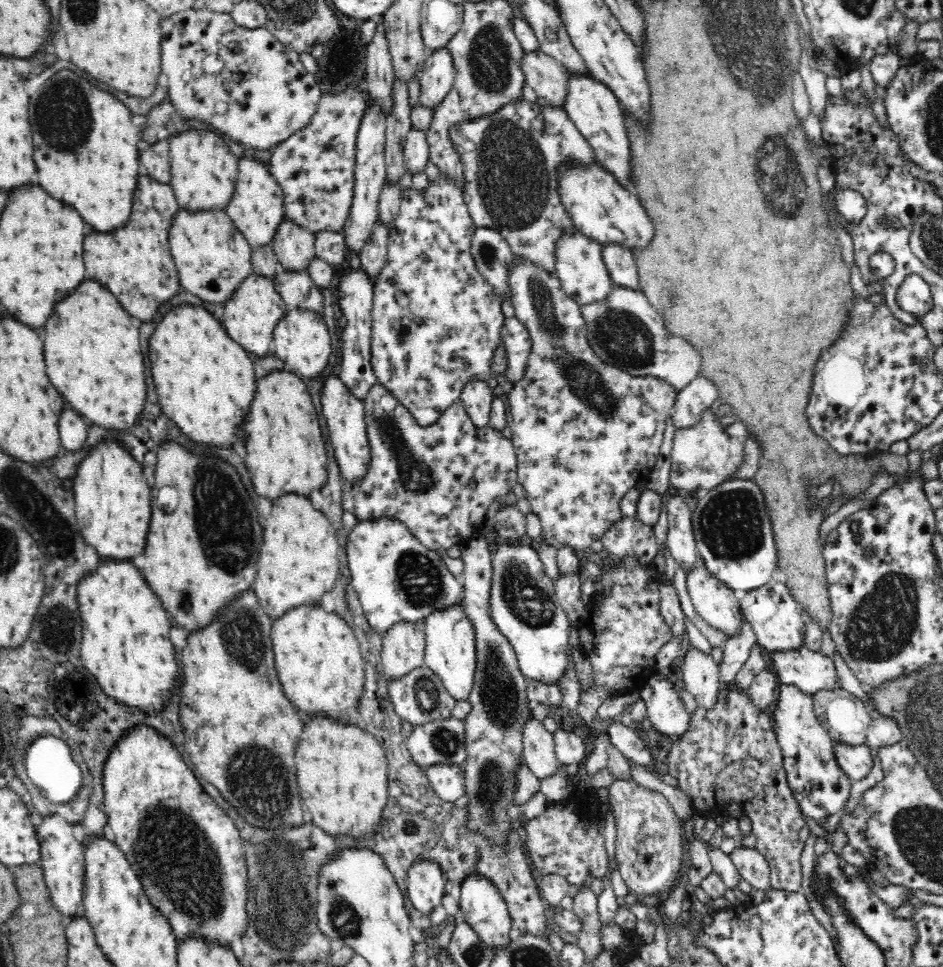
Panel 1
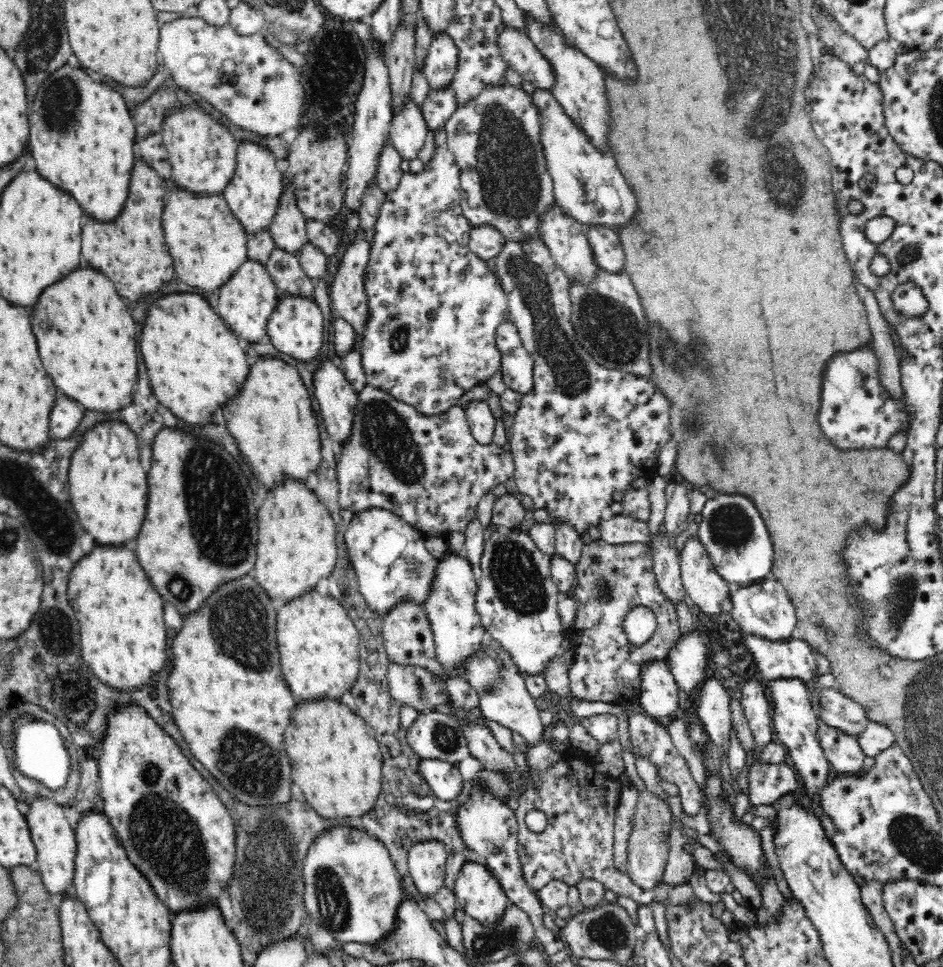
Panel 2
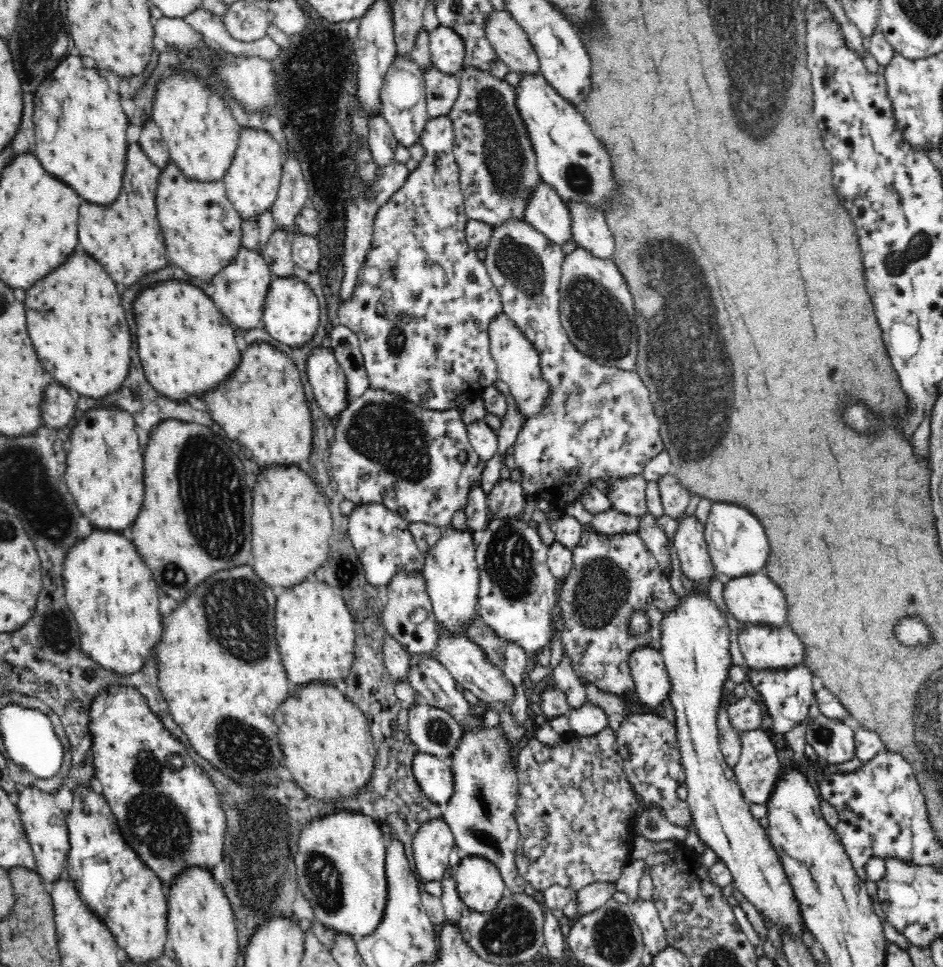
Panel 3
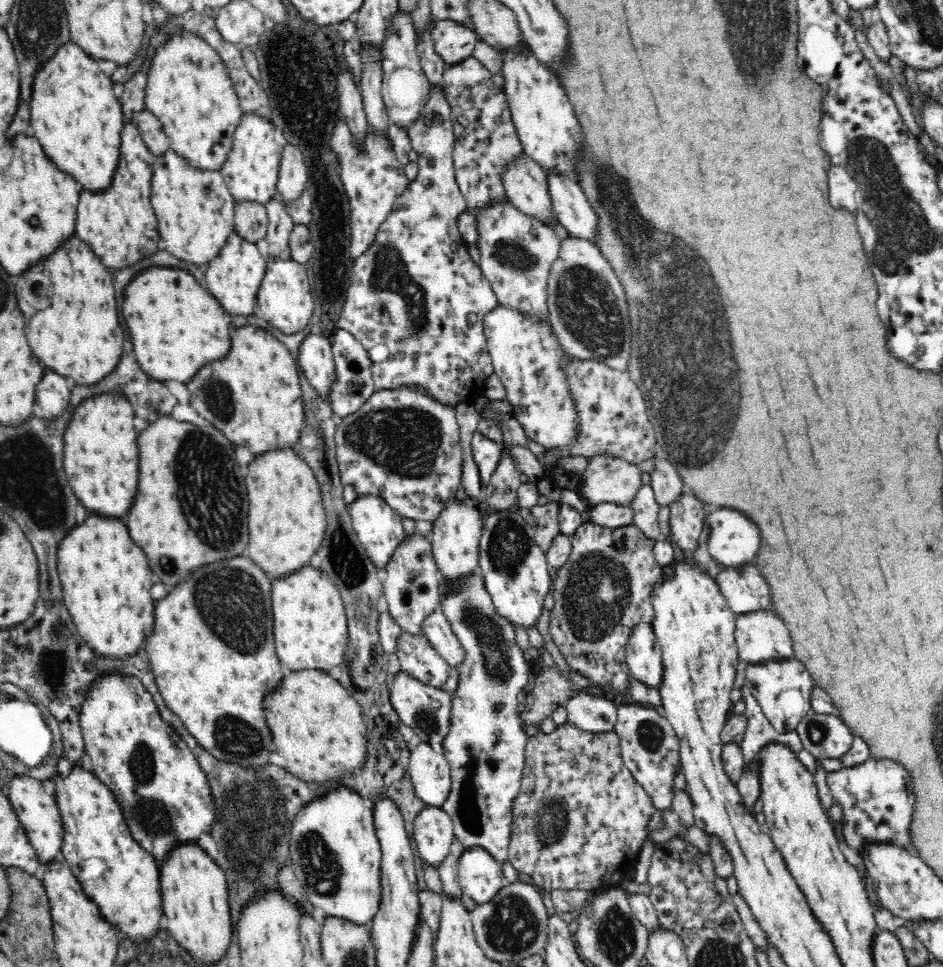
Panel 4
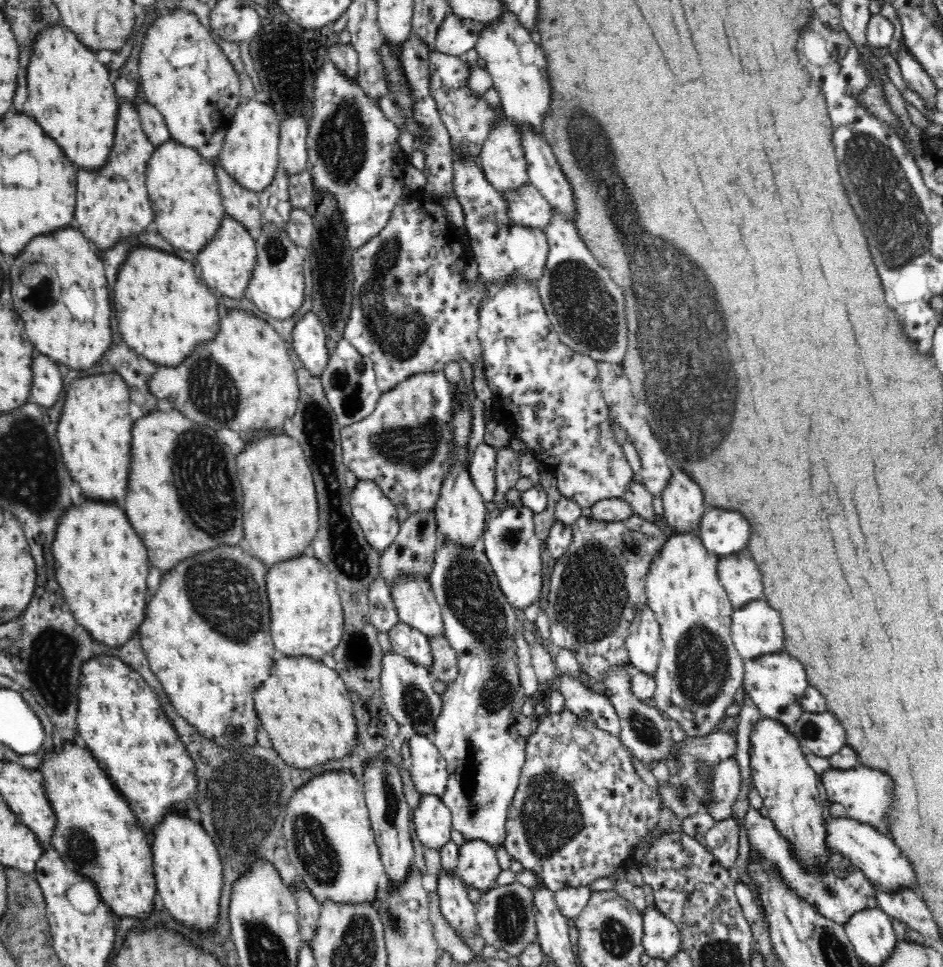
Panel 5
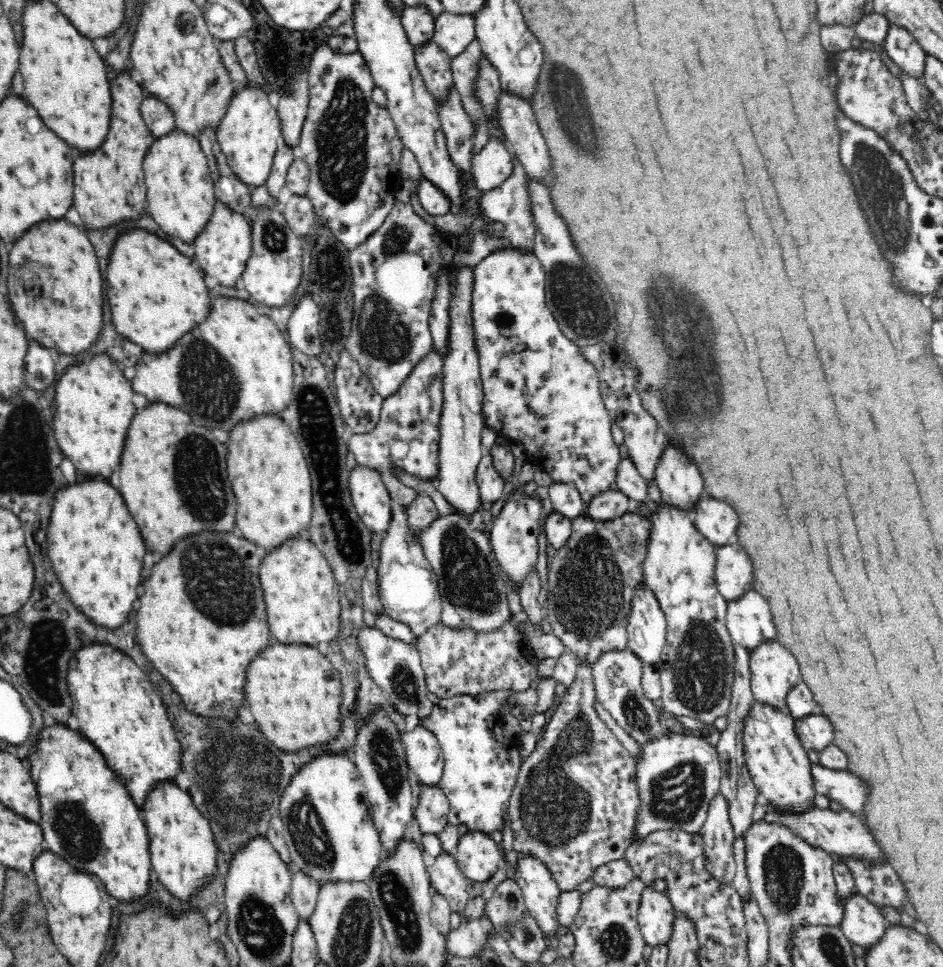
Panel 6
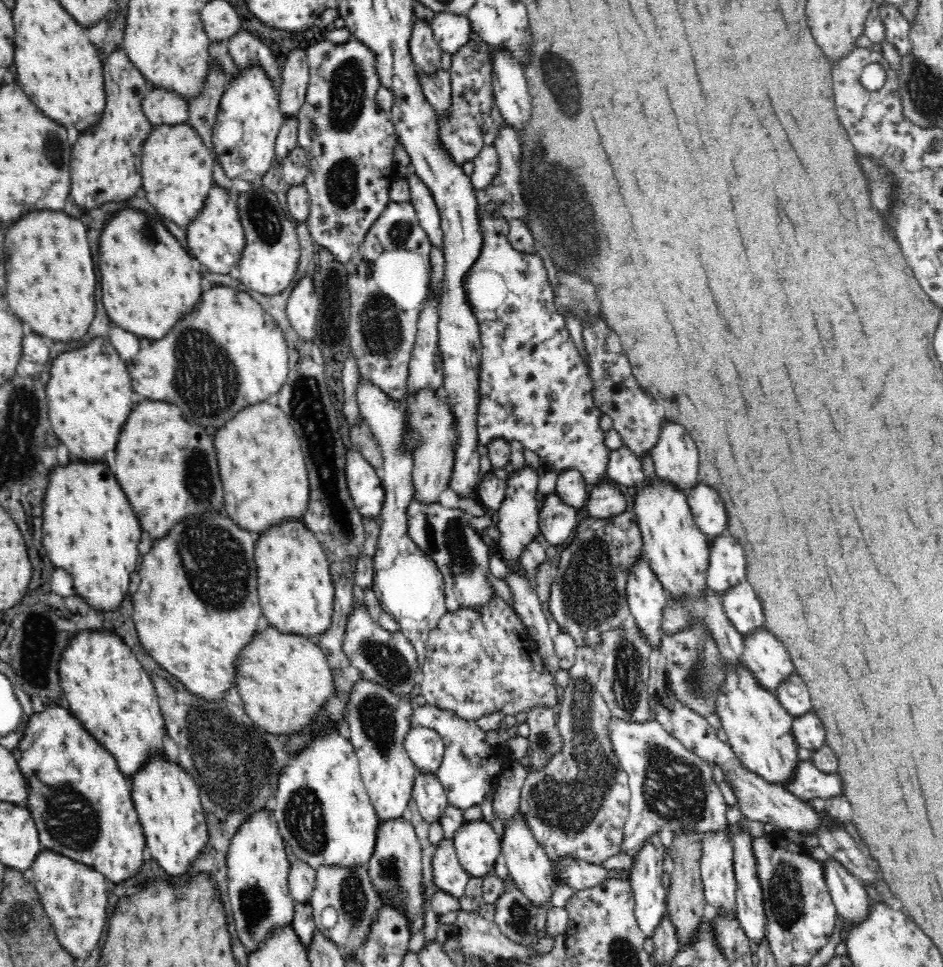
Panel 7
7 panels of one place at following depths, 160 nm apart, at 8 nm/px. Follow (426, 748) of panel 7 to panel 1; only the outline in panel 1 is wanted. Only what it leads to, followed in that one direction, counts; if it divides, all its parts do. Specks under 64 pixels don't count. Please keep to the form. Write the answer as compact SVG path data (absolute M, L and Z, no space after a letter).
M436 765L424 769L432 790L438 798L457 803L465 796L465 778L458 765Z

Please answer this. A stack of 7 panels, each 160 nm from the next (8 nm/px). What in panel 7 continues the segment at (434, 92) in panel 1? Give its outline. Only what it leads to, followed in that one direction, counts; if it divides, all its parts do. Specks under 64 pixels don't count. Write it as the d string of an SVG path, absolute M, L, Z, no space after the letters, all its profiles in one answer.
M449 12L437 13L430 24L434 38L440 49L446 55L454 55L470 41L473 33L470 19L467 15L457 15Z

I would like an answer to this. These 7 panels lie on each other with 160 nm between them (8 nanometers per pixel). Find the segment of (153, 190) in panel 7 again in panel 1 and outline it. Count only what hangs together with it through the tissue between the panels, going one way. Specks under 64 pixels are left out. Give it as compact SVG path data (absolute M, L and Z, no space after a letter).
M180 208L174 216L168 240L182 290L203 300L210 309L212 304L225 306L233 298L237 288L253 272L251 258L254 250L224 210L188 212Z

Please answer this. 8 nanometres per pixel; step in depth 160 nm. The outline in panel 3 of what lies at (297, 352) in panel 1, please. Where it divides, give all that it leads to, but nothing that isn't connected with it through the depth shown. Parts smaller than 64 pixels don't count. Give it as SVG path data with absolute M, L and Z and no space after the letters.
M274 277L268 294L266 294L266 302L261 319L263 320L263 328L274 340L278 340L278 342L282 342L282 344L286 344L290 348L302 348L314 338L314 334L318 330L320 304L312 289L298 277Z

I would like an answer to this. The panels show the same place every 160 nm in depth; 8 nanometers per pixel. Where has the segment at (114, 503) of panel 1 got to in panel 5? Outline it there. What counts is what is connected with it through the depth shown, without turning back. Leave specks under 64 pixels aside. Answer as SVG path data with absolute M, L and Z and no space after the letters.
M86 376L76 380L64 398L64 412L58 424L58 440L64 464L72 480L88 500L114 504L126 498L132 466L132 418L130 392L121 376Z

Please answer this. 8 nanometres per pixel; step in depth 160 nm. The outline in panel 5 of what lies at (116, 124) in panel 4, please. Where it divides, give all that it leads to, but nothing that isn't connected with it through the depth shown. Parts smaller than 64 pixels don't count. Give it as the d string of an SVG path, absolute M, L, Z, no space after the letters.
M62 28L46 30L36 40L32 56L28 66L28 110L24 114L38 122L78 168L102 171L114 146L118 118L118 96L108 68L72 32L62 32Z

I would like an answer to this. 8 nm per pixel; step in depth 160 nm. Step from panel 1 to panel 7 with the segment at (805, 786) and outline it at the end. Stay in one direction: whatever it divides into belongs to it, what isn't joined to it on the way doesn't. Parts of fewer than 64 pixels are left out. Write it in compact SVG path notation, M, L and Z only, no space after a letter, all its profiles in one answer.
M764 627L744 636L742 662L756 683L768 692L776 692L794 674L786 646Z

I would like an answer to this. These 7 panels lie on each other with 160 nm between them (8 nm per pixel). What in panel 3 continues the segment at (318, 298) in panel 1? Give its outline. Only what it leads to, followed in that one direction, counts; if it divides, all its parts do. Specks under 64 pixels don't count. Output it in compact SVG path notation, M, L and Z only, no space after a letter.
M274 231L264 250L260 250L260 254L274 277L294 278L296 276L291 237L287 232Z

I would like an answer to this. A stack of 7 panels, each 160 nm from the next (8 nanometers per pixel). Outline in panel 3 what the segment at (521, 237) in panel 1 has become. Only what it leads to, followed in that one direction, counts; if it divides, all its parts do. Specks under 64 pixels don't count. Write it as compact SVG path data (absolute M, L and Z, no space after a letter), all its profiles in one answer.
M458 72L460 95L448 114L453 129L453 153L460 169L461 194L467 217L501 227L508 220L524 220L528 202L544 184L538 171L534 143L517 107L517 90L490 73Z

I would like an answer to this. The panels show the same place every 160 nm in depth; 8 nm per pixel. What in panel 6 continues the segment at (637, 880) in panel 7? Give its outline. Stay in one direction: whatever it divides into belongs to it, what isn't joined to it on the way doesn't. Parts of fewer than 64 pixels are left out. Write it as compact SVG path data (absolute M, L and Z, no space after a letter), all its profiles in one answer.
M652 883L646 886L637 921L641 935L648 946L654 948L670 942L676 915L671 905L664 892L654 889Z

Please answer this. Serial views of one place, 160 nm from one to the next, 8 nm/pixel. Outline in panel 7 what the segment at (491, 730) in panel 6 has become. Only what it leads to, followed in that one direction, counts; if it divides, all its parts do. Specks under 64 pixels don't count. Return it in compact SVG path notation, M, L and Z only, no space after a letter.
M432 705L413 706L412 721L420 727L435 730L445 744L442 764L435 776L446 791L447 801L464 812L472 806L480 806L484 800L494 796L498 782L504 778L506 770L514 762L507 756L505 745L492 741L488 744L486 732L476 724L476 719L464 719L456 711L439 709Z

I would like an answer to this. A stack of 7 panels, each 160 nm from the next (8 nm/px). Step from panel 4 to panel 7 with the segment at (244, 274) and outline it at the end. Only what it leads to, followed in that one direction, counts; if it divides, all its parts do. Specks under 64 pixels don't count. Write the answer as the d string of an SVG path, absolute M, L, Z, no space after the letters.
M214 186L212 190L210 190L201 214L186 228L186 236L188 252L196 258L196 260L200 260L202 264L208 266L208 270L210 270L212 274L224 274L224 276L228 276L228 274L238 266L242 258L242 252L244 252L244 248L246 248L245 228L242 226L242 221L240 220L237 203L232 200L232 197L230 198L224 189L218 186Z

